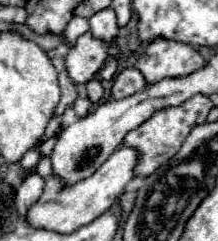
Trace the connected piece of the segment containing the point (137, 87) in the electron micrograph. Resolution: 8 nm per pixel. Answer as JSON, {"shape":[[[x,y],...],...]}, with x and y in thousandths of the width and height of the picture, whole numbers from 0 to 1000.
{"shape":[[[573,278],[564,295],[537,303],[518,361],[509,361],[509,402],[518,411],[573,411],[601,402],[638,378],[656,378],[674,353],[656,336],[656,311],[619,278]]]}

